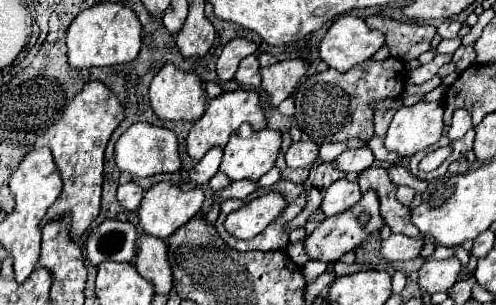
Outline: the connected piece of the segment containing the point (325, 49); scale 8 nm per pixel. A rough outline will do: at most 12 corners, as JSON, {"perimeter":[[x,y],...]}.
{"perimeter":[[340,16],[320,42],[320,60],[346,72],[372,58],[384,36]]}

